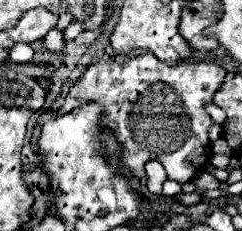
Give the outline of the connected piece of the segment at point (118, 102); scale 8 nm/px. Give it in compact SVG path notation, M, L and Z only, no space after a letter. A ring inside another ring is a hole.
M150 52L130 58L124 64L98 62L86 68L84 76L72 86L58 114L68 114L86 102L102 106L100 126L110 130L122 146L120 162L134 178L144 176L144 164L158 160L170 180L180 184L196 178L212 158L208 132L212 118L206 114L206 102L222 86L226 70L218 64L180 62L168 66Z

